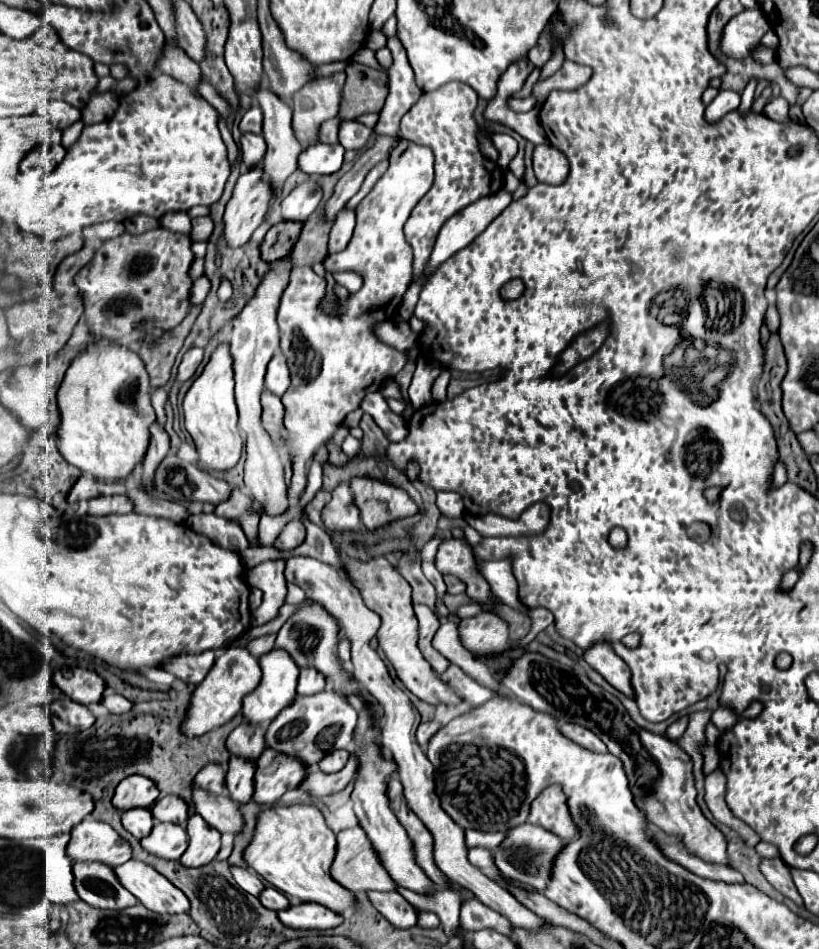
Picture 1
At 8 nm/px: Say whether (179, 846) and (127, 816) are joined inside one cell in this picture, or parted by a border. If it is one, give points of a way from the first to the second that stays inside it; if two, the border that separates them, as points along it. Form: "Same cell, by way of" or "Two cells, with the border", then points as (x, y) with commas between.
Two cells, with the border (141, 840), (151, 833), (152, 827), (154, 826), (154, 823), (156, 821)

